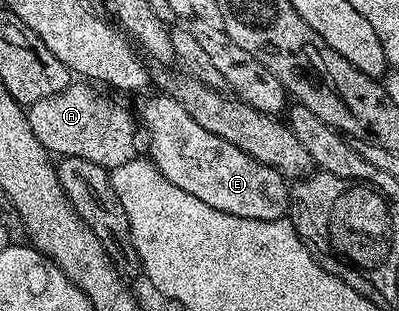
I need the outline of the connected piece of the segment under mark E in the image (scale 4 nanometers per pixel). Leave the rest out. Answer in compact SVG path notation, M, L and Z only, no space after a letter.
M157 95L149 97L139 109L139 125L145 128L145 137L149 140L148 160L175 187L187 191L187 195L195 195L195 199L203 199L207 207L215 207L215 211L227 211L231 215L239 215L243 219L259 219L260 221L280 221L289 211L290 182L279 171L251 159L247 151L239 151L235 143L227 143L227 139L219 139L219 135L211 135L211 131L203 131L195 119L183 106L171 96Z

